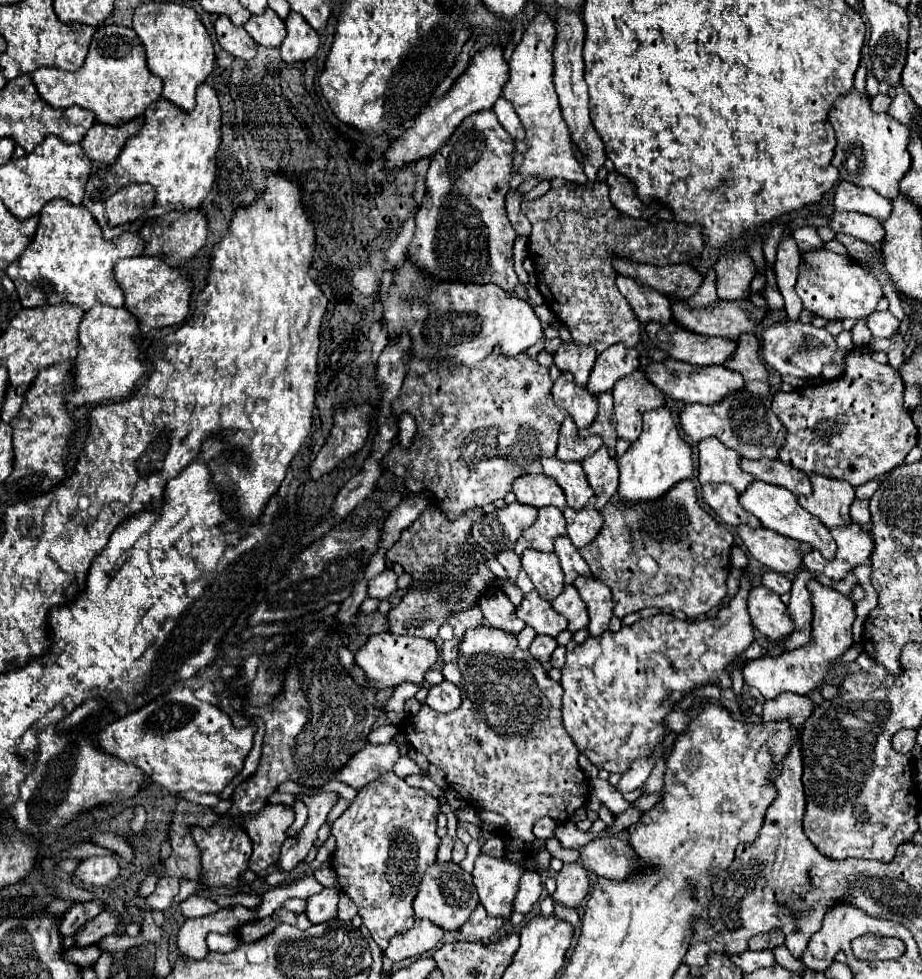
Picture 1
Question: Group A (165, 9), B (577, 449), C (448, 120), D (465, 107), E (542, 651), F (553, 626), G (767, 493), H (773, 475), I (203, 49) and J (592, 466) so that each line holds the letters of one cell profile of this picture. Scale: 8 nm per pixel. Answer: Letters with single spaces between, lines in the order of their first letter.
A I
B
C D
E
F
G
H
J

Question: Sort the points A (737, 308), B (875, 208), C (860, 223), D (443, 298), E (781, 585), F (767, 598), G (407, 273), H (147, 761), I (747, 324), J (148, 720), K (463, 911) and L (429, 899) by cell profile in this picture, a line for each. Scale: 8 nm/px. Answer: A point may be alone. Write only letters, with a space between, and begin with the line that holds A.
A I
B
C
D G
E
F
H J
K L

